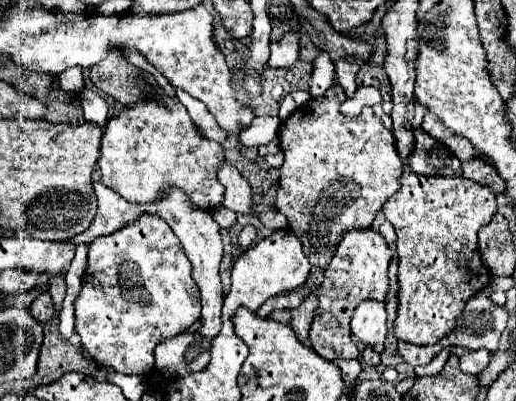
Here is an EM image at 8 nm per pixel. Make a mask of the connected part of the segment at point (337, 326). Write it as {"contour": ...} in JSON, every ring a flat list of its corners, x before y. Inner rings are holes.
{"contour":[[354,229,342,235,338,249,330,265,324,271,324,281,316,289,318,291,318,309,314,311,314,321,310,329,310,345,318,355,324,359,356,359,358,347,352,343,350,337,350,319,352,311,364,299,378,299,384,301,388,293,388,263,390,263,390,249,384,237,376,229]]}

